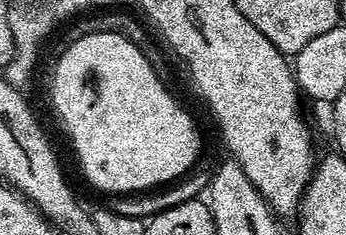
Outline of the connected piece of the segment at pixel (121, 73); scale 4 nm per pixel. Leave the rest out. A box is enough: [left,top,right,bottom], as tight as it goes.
[52,32,200,194]

